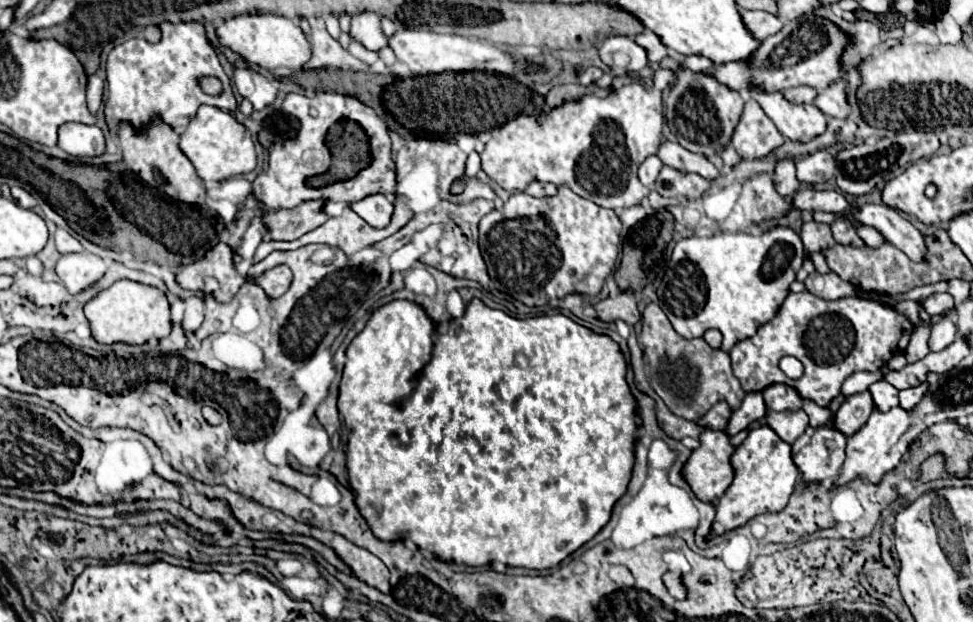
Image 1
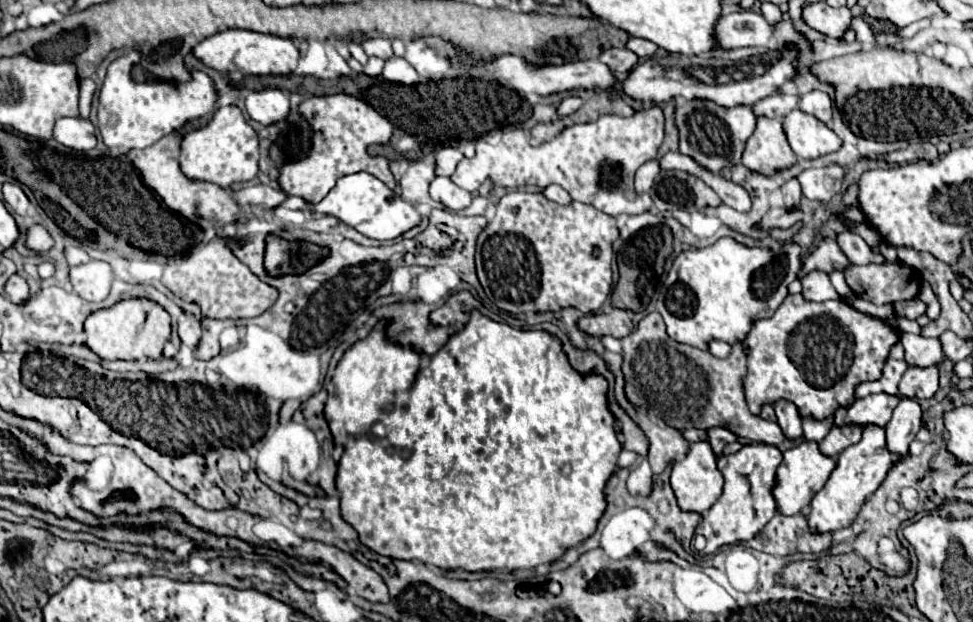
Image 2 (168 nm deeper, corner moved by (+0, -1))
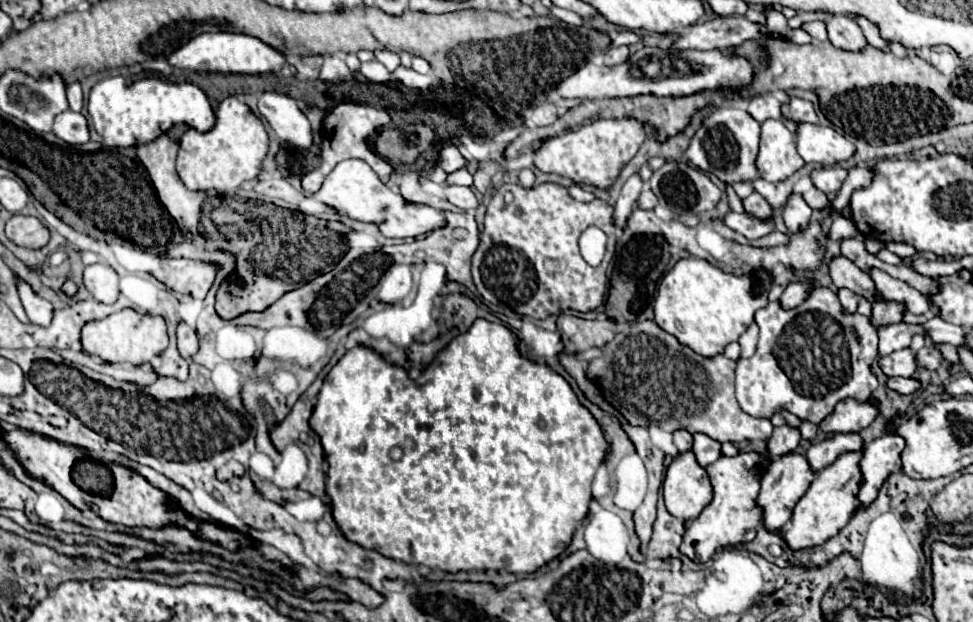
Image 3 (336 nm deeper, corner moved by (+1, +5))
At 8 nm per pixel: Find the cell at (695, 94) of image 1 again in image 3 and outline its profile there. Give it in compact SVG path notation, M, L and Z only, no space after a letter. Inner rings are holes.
M717 106L703 120L695 136L691 138L685 156L691 164L701 168L703 172L715 174L725 184L733 184L739 180L755 180L757 168L755 158L759 150L759 122L745 110L731 106Z

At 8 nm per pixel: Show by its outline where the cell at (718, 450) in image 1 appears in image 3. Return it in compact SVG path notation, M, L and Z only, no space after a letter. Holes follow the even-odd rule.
M691 450L675 456L669 464L663 494L667 510L685 522L697 518L707 502L711 502L711 480Z

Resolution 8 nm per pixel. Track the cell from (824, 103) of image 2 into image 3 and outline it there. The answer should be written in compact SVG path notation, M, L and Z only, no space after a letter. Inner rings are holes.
M793 98L787 106L783 106L783 116L791 118L795 122L811 122L811 124L819 122L813 104L809 100L801 100L801 98Z

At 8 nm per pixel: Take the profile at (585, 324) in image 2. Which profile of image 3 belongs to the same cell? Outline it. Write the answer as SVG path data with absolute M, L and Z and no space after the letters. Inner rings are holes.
M559 314L557 328L561 330L565 352L583 352L591 346L605 346L617 334L617 322L613 318L585 320L573 314Z

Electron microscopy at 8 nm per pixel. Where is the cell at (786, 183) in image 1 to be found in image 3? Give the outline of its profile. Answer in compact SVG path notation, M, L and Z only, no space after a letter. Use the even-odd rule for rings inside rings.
M791 192L791 196L787 198L785 210L783 210L783 220L789 232L797 232L801 228L807 226L807 222L811 220L813 210L809 208L809 204L803 200L803 196L799 192Z

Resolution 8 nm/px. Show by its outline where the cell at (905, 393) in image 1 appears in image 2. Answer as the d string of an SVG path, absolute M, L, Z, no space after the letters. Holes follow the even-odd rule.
M902 398L900 404L894 408L892 420L886 424L886 448L902 460L908 454L908 444L916 438L916 432L920 428L920 416L922 410L918 402Z

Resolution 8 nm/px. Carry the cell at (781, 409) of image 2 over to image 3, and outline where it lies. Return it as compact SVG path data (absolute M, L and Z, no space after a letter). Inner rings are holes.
M783 424L783 426L775 428L773 436L769 438L767 454L769 454L771 458L775 458L775 456L783 456L783 454L789 454L789 452L793 452L793 450L799 446L799 440L801 440L799 428Z

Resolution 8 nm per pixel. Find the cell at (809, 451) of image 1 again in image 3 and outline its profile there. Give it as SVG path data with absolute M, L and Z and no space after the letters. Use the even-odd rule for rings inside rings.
M799 452L783 454L783 458L775 458L775 462L769 466L769 472L761 478L761 490L757 496L757 504L763 506L763 524L767 530L783 530L783 526L791 520L791 510L799 502L799 498L807 492L807 486L815 480L815 472L811 470L807 456Z

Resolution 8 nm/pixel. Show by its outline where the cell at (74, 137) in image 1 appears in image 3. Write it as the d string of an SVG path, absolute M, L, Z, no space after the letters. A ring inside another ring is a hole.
M65 110L63 114L55 116L53 134L65 140L67 144L85 144L89 142L89 126L81 112Z

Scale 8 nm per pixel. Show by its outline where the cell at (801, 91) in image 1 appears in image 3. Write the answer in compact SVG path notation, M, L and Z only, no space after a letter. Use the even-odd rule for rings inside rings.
M761 94L761 96L753 96L749 100L747 112L757 120L757 122L765 122L769 118L779 120L781 118L781 102L771 94Z

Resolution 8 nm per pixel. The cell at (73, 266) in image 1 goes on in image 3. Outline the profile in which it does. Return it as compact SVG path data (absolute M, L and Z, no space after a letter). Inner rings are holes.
M91 264L83 268L83 284L85 288L105 304L113 304L119 294L119 276L111 266Z

